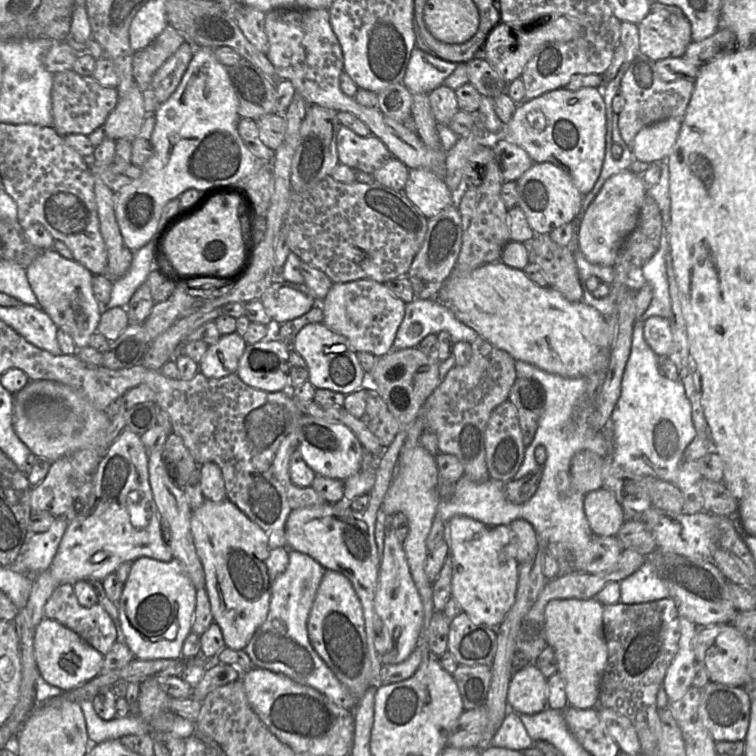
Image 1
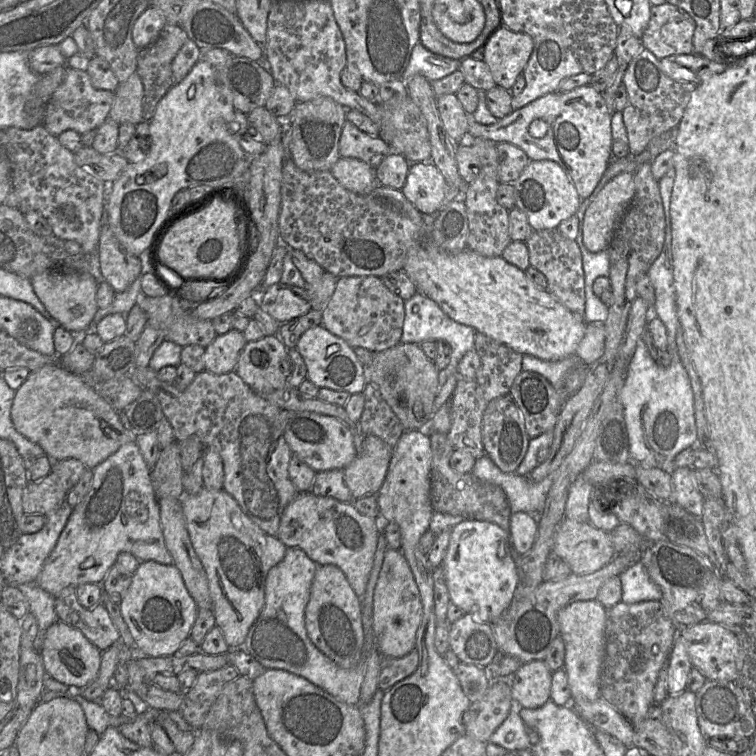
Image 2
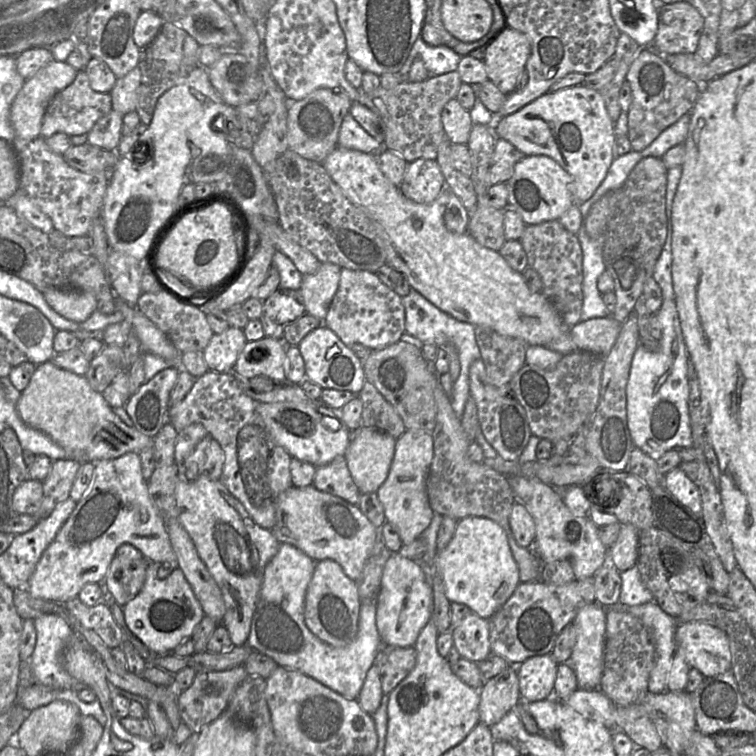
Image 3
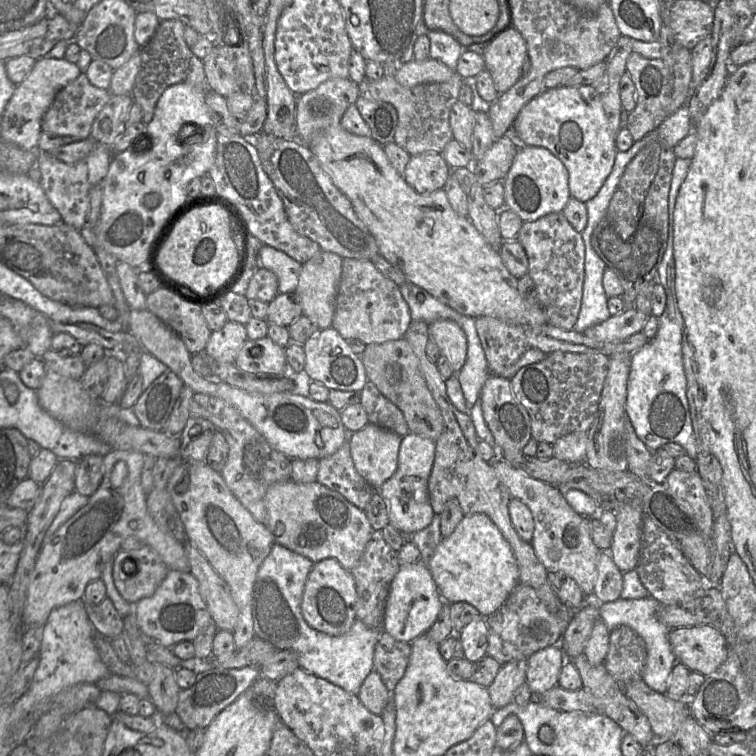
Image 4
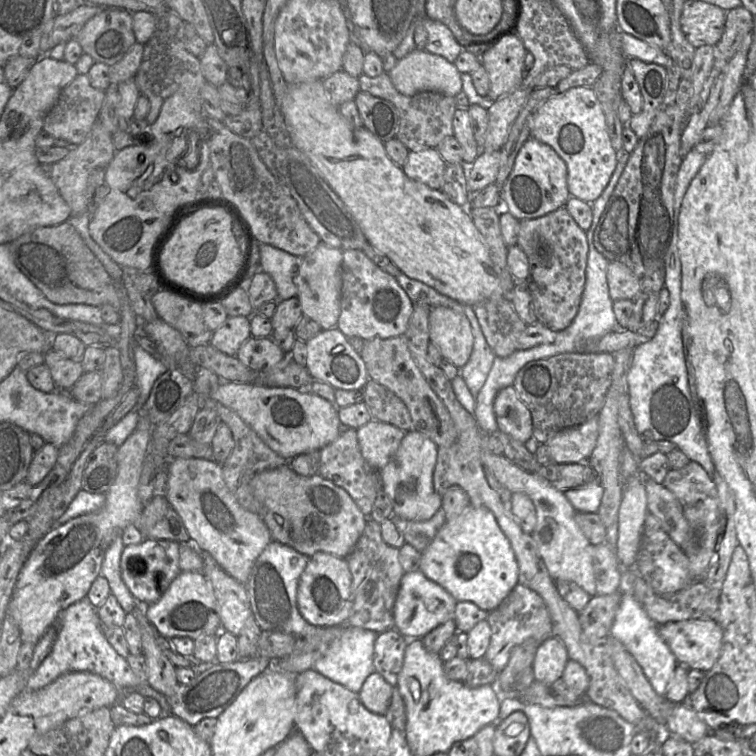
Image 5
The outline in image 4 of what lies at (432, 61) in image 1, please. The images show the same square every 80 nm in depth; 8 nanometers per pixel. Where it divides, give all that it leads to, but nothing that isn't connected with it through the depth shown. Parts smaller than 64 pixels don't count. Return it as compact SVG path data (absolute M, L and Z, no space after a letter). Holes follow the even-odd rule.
M424 21L417 23L411 40L415 40L418 35L426 35L429 38L429 58L442 62L452 70L456 69L458 59L465 51L465 47L453 36L428 29Z

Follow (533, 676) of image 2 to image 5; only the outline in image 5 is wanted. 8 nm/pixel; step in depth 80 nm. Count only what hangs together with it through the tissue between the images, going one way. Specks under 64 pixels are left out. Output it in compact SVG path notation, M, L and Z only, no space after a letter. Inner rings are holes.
M558 637L545 639L539 644L531 665L534 679L544 683L561 679L568 660L566 647Z

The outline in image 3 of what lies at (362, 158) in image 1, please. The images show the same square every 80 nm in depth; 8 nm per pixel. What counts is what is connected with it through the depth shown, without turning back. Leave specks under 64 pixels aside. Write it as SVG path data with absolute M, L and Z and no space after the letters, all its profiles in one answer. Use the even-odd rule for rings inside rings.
M349 112L339 130L338 146L376 155L384 148L383 143L368 134Z

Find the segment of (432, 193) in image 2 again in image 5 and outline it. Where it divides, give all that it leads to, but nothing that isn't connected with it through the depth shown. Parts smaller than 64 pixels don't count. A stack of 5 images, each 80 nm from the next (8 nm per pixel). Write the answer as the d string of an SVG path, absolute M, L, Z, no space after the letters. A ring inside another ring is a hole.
M436 148L409 151L402 169L412 180L439 190L444 184L447 163Z

